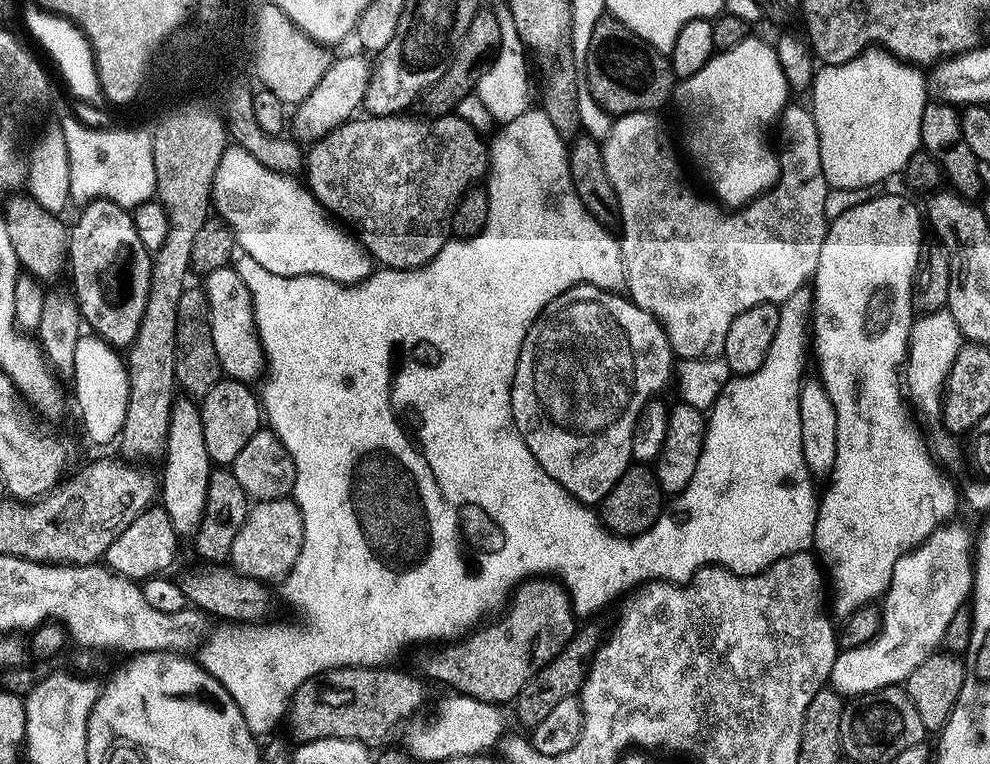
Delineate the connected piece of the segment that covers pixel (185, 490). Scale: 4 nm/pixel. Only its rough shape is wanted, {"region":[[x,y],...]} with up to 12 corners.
{"region":[[192,398],[170,410],[158,496],[180,538],[204,517],[213,470]]}

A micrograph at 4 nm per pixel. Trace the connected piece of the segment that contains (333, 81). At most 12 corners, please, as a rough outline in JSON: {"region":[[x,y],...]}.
{"region":[[337,55],[291,113],[301,141],[357,115],[369,57]]}

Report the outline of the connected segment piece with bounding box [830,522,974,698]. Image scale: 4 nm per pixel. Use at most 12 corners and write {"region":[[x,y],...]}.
{"region":[[949,522],[894,566],[878,634],[837,655],[845,698],[900,686],[972,595]]}

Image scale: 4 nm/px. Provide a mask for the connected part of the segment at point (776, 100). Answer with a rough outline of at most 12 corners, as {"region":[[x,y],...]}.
{"region":[[748,34],[683,84],[721,205],[780,174],[790,103],[775,47]]}

